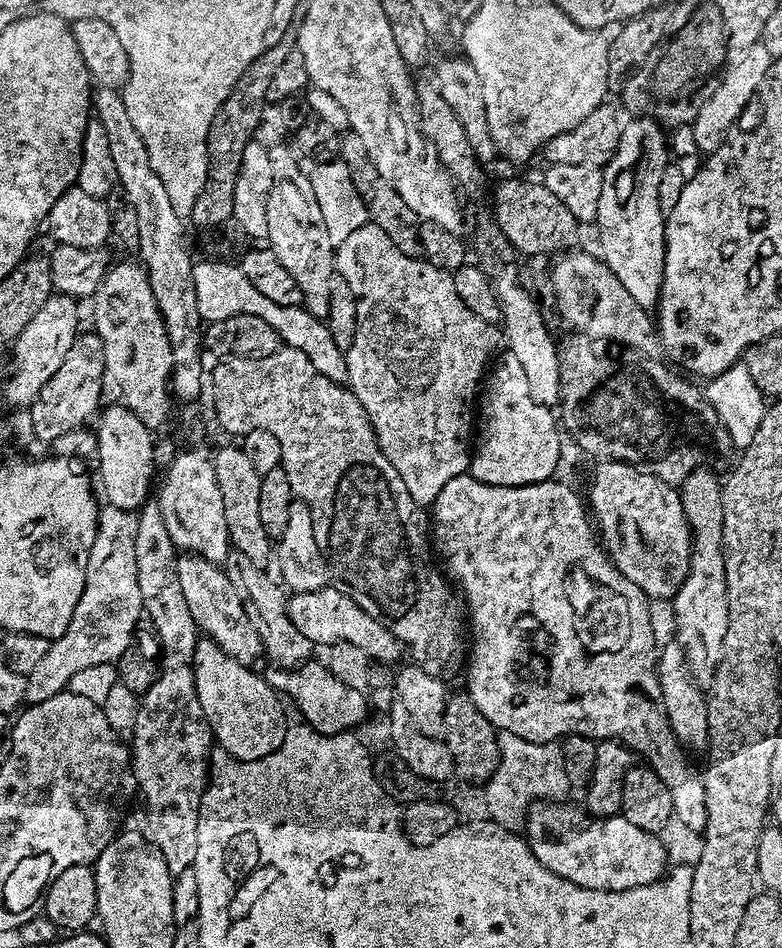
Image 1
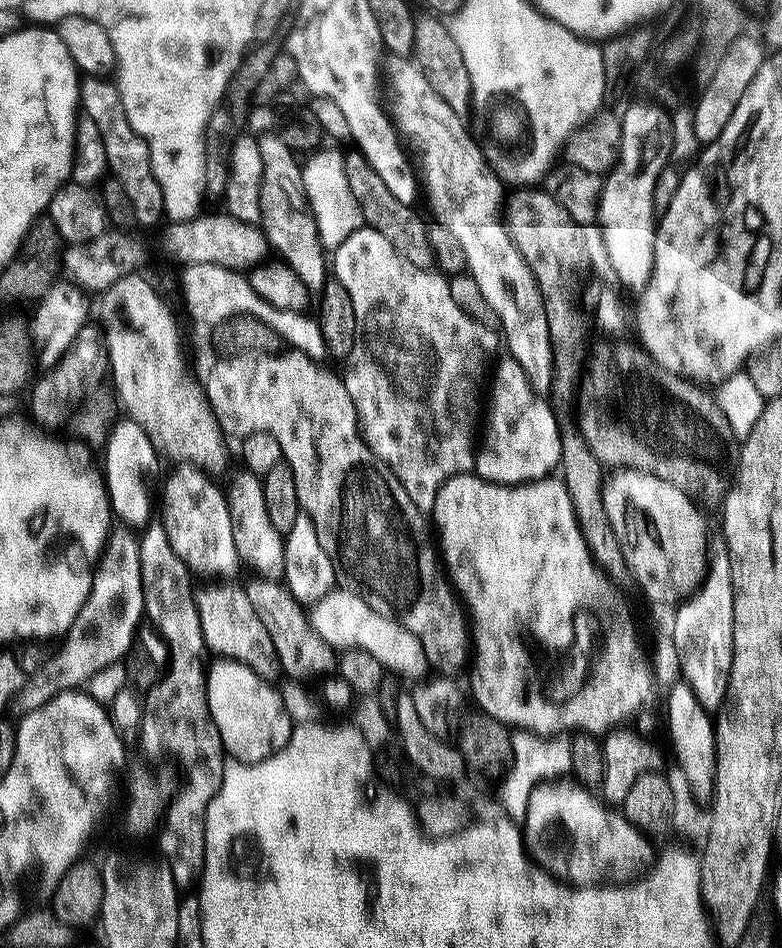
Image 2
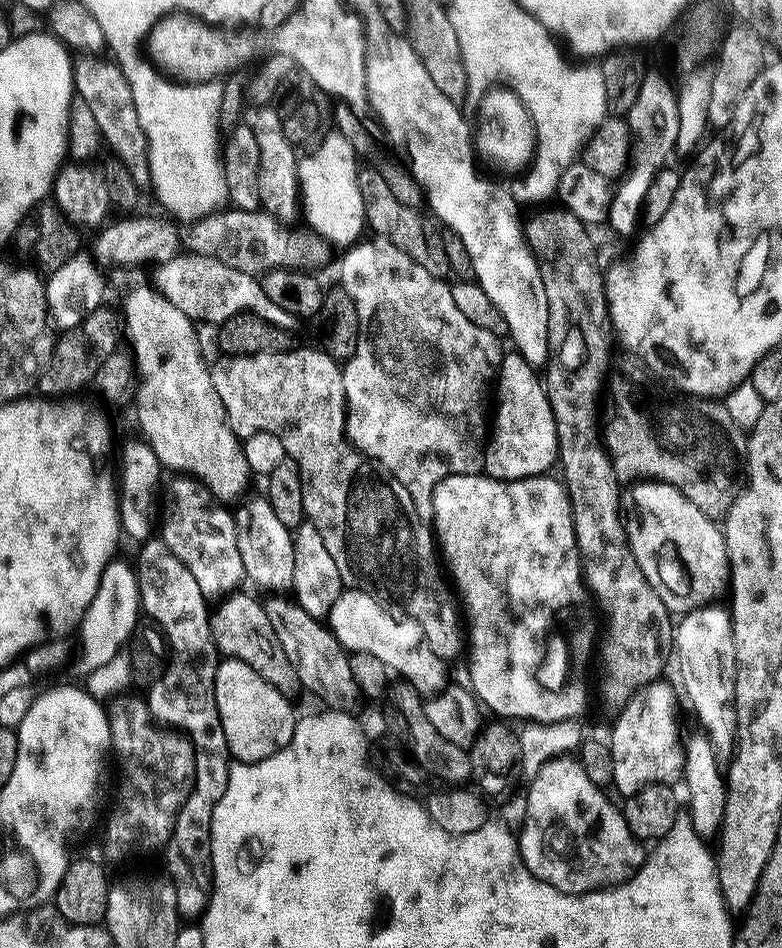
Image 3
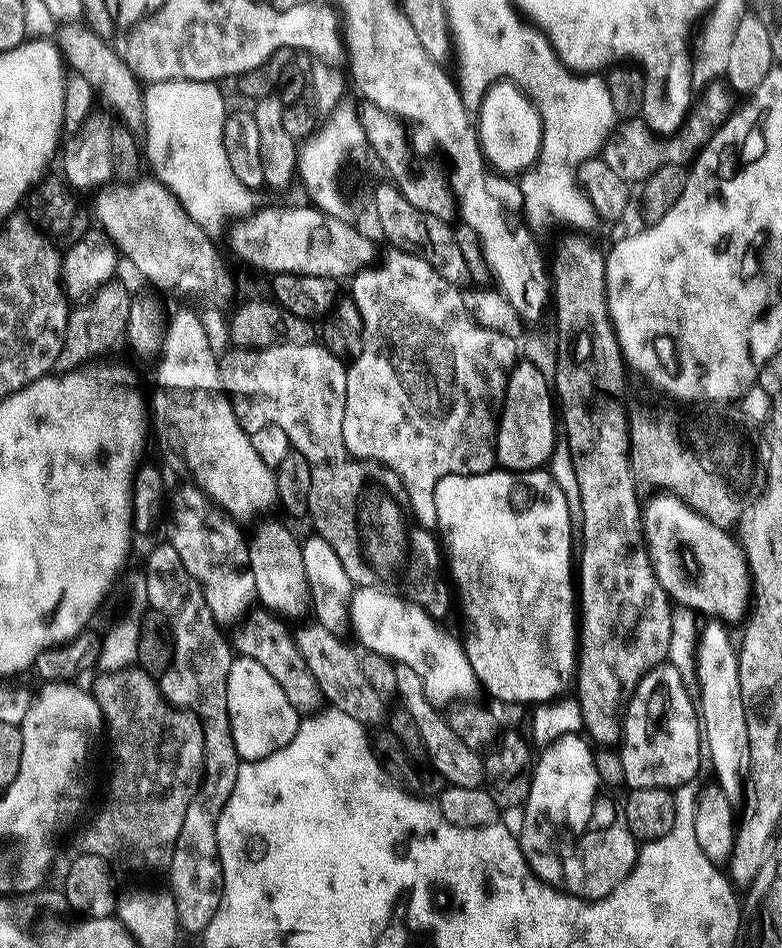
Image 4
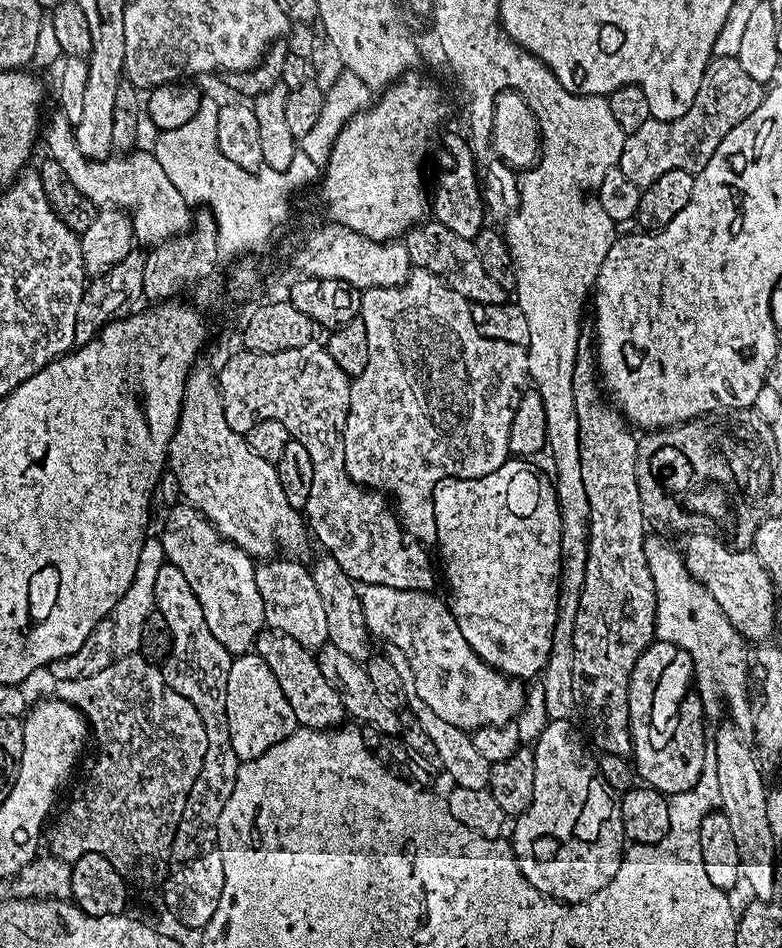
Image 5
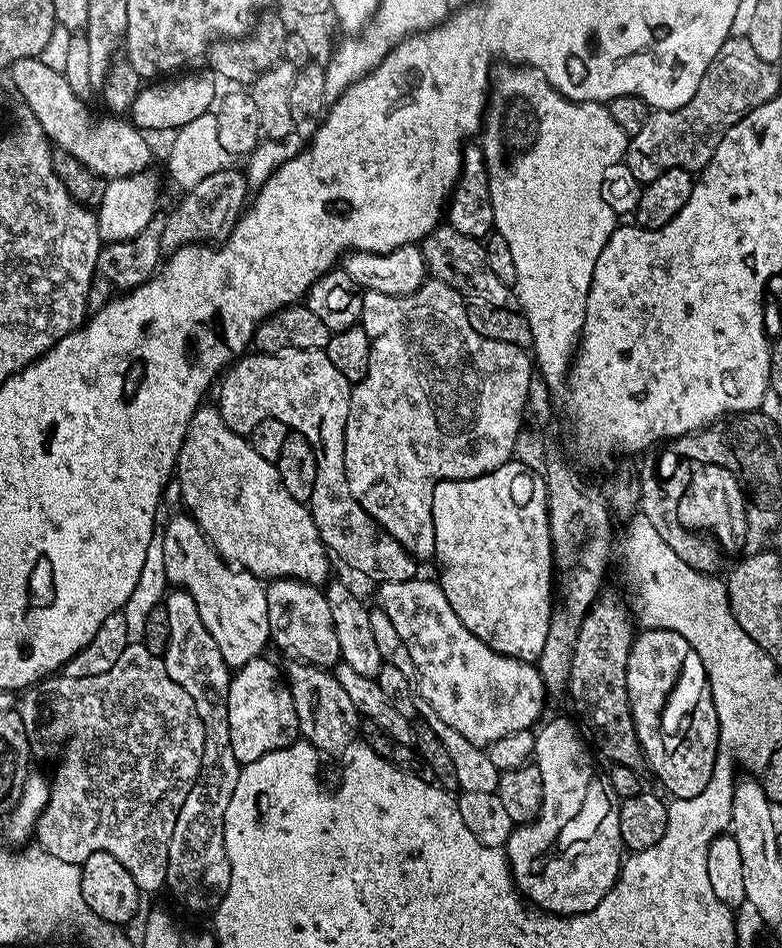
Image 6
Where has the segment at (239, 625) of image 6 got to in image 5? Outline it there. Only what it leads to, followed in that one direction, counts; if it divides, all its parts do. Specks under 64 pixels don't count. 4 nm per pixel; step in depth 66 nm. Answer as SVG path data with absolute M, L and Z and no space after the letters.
M179 503L169 510L164 520L164 533L158 536L165 561L178 566L186 582L190 582L190 590L194 590L198 602L202 602L202 614L206 614L210 634L214 634L230 653L251 653L256 635L266 628L253 557L229 540L223 540L216 527L191 504Z

